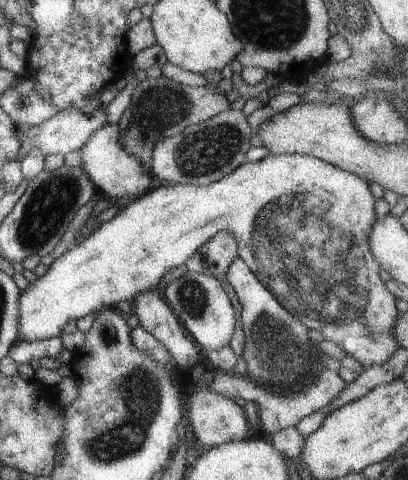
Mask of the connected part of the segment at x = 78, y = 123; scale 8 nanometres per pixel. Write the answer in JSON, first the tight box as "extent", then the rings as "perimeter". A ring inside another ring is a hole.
{"extent":[33,106,108,157],"perimeter":[[[105,106],[99,107],[91,115],[77,109],[58,111],[38,124],[39,133],[33,138],[33,149],[43,153],[43,157],[57,154],[66,157],[80,150],[97,129],[108,125],[105,110]]]}

